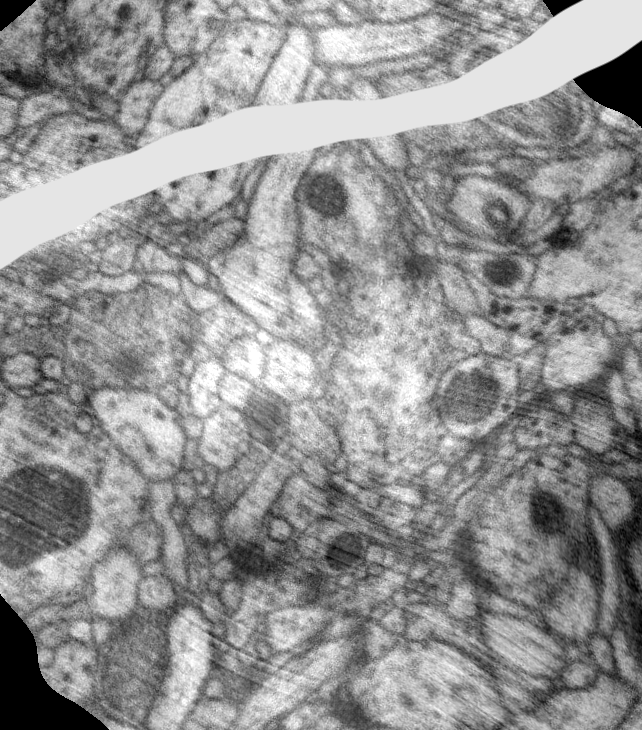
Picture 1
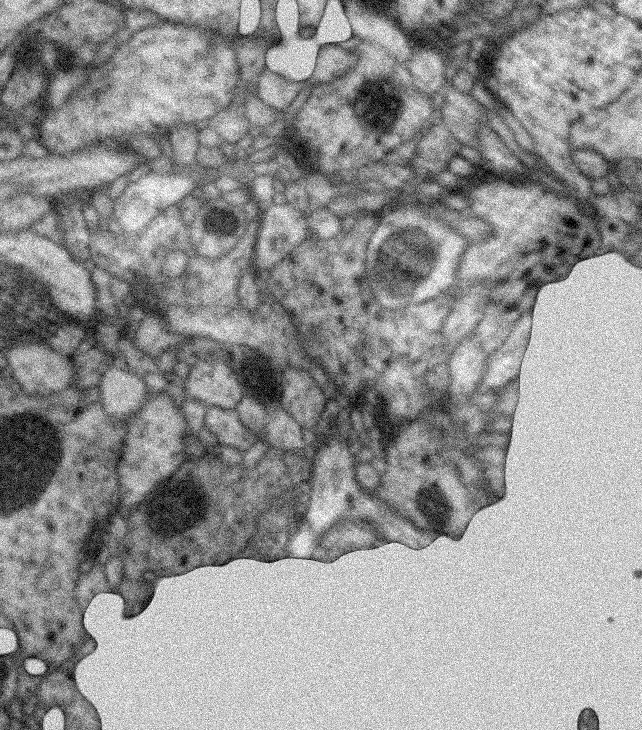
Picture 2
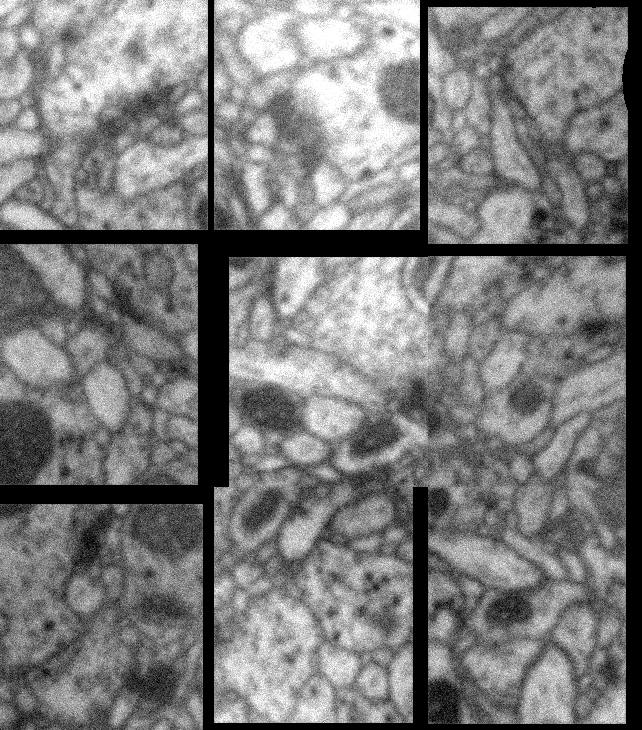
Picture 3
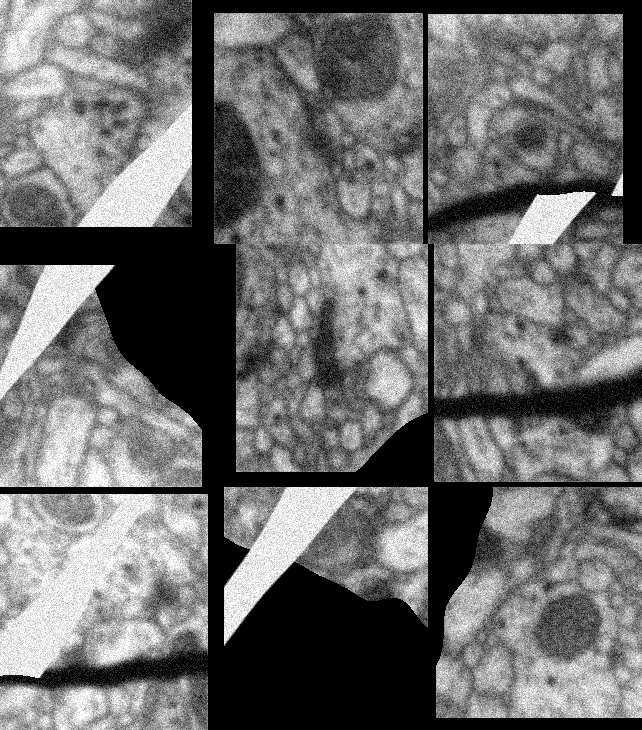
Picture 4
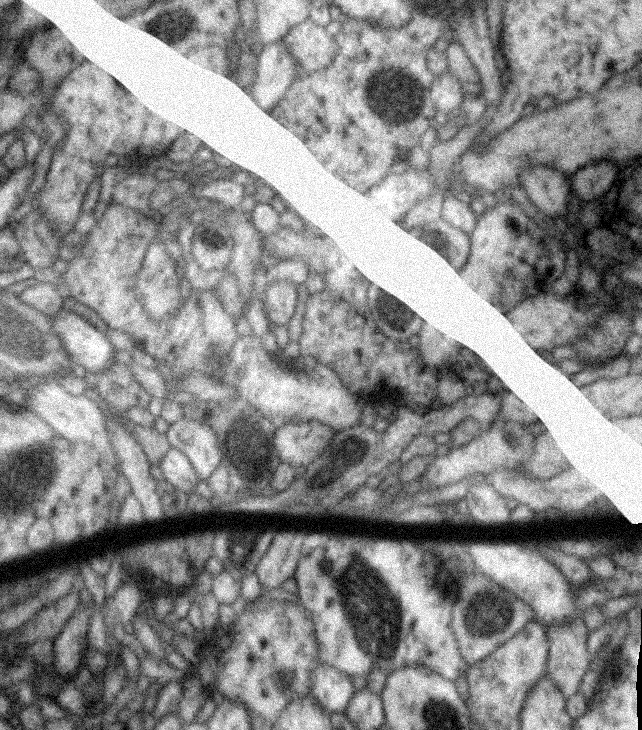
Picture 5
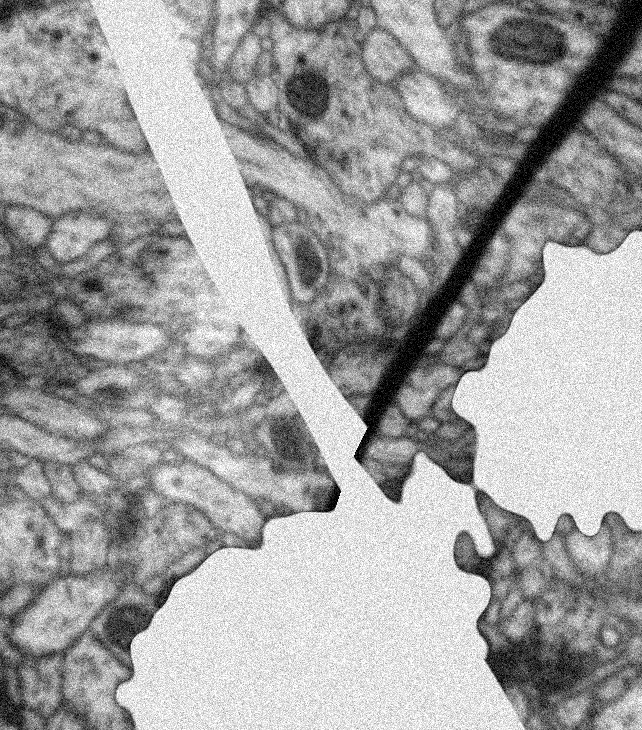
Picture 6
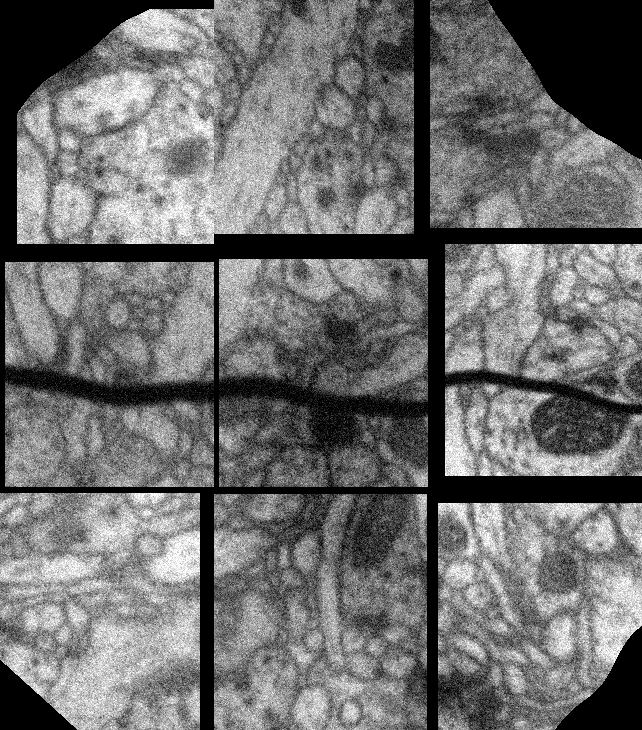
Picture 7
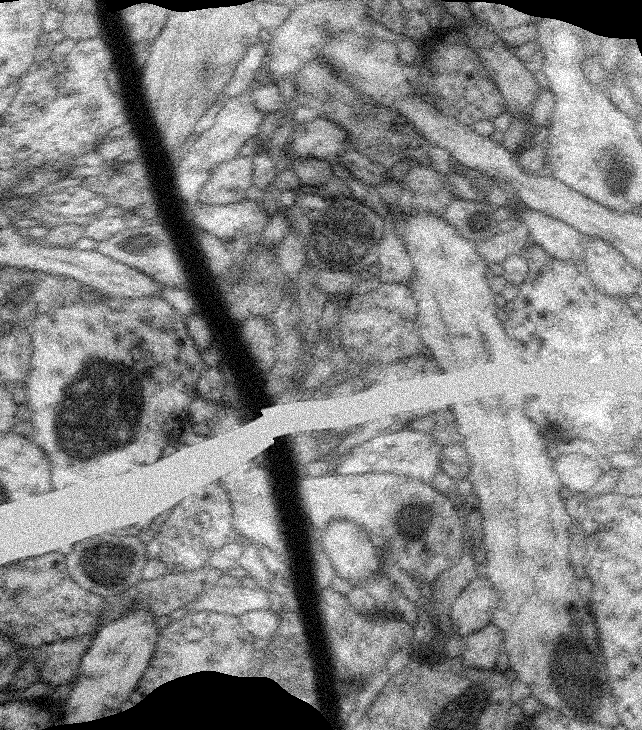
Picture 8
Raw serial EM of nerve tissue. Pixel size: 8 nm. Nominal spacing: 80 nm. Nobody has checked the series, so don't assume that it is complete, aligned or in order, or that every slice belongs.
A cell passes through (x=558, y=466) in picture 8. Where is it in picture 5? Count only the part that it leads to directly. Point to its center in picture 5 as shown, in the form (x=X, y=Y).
(x=445, y=92)

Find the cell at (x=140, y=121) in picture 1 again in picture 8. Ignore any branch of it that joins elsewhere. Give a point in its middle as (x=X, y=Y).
(x=11, y=358)

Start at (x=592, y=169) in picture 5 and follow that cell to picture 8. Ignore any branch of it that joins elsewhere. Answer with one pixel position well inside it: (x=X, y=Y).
(x=480, y=649)

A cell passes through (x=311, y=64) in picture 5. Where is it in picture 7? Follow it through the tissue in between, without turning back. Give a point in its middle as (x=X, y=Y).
(x=72, y=206)

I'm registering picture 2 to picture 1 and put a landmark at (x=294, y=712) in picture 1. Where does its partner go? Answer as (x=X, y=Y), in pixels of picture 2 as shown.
(x=69, y=142)

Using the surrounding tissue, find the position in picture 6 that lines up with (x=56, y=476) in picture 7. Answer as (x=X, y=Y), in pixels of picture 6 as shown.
(x=591, y=209)

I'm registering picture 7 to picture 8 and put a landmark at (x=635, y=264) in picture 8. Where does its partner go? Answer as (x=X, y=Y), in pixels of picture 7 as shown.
(x=42, y=203)

